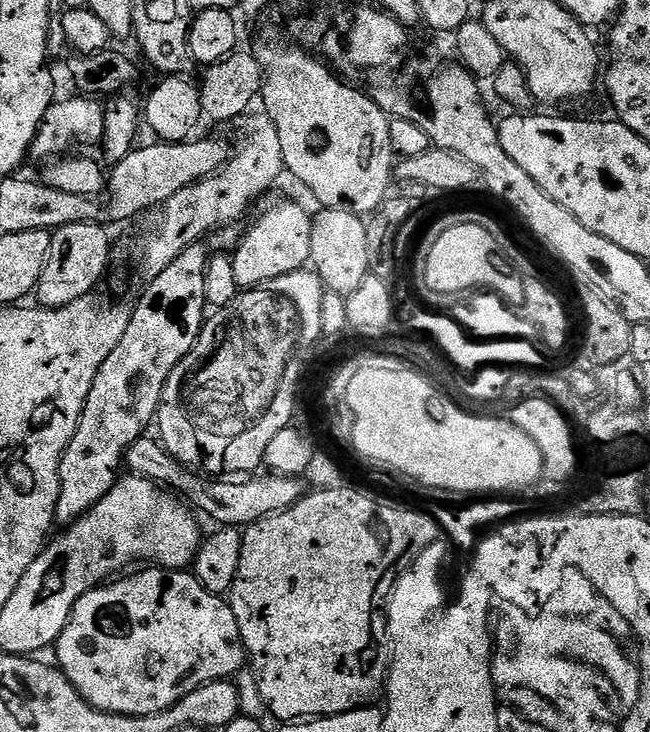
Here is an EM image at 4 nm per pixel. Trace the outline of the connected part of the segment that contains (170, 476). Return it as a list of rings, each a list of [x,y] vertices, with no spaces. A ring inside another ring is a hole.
[[[148,434],[142,435],[129,446],[124,454],[127,471],[133,476],[152,480],[159,486],[167,486],[169,489],[177,488],[181,492],[179,493],[181,497],[189,496],[210,519],[217,520],[217,525],[257,524],[267,516],[275,516],[277,512],[285,512],[287,508],[293,508],[306,495],[304,480],[295,476],[256,474],[251,478],[241,479],[239,481],[241,484],[227,484],[229,481],[224,478],[205,478],[193,471],[191,467],[183,466],[175,457],[169,455],[164,445],[155,439],[152,441],[150,437],[151,435]]]

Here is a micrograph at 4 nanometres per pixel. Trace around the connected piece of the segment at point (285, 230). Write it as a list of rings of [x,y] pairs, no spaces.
[[[280,204],[262,213],[234,249],[232,265],[237,289],[256,288],[284,274],[301,271],[312,259],[311,233],[312,216],[300,204]]]

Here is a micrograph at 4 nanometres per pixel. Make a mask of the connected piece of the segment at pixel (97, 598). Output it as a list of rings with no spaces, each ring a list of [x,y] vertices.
[[[148,566],[145,567],[145,572],[140,572],[137,576],[132,576],[129,580],[120,580],[117,584],[115,582],[109,583],[107,586],[99,586],[92,589],[91,592],[86,593],[73,608],[72,616],[68,620],[68,624],[61,632],[61,636],[58,637],[54,645],[57,654],[58,667],[61,672],[63,672],[66,679],[68,679],[71,684],[78,690],[78,694],[84,701],[86,701],[90,707],[97,708],[99,712],[112,712],[116,716],[153,716],[159,712],[165,712],[167,708],[172,708],[178,703],[182,697],[186,694],[190,694],[198,686],[208,683],[209,680],[227,680],[229,678],[235,677],[235,672],[239,670],[240,667],[245,667],[246,664],[246,653],[244,650],[244,644],[240,640],[240,627],[238,626],[238,618],[234,618],[234,610],[232,609],[231,603],[223,595],[216,595],[210,593],[200,584],[196,576],[193,575],[191,571],[188,570],[169,570],[159,566]]]

